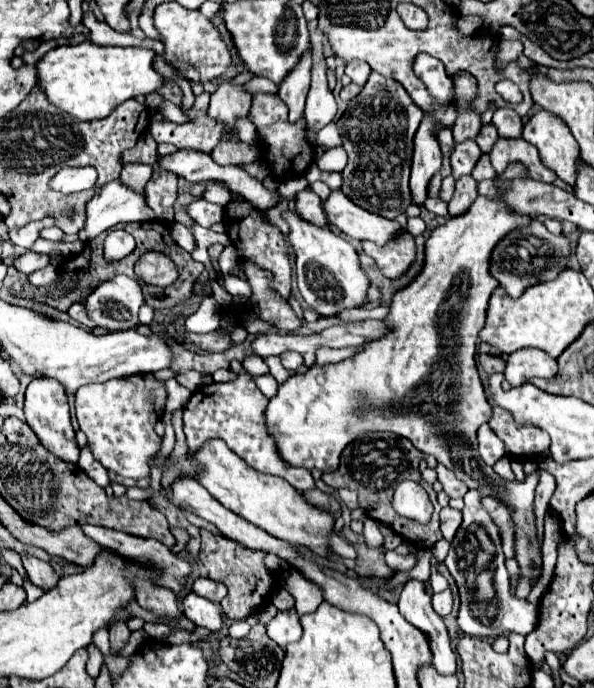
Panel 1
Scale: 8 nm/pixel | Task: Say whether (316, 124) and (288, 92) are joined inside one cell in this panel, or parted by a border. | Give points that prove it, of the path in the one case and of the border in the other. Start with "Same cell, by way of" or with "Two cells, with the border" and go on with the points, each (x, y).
Two cells, with the border (304, 117), (305, 103), (311, 86), (311, 67), (313, 66), (313, 64)

